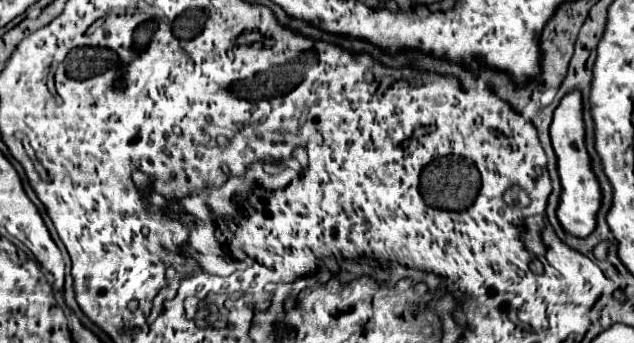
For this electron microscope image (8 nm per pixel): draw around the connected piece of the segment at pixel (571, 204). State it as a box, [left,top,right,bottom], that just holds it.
[551,91,601,239]

